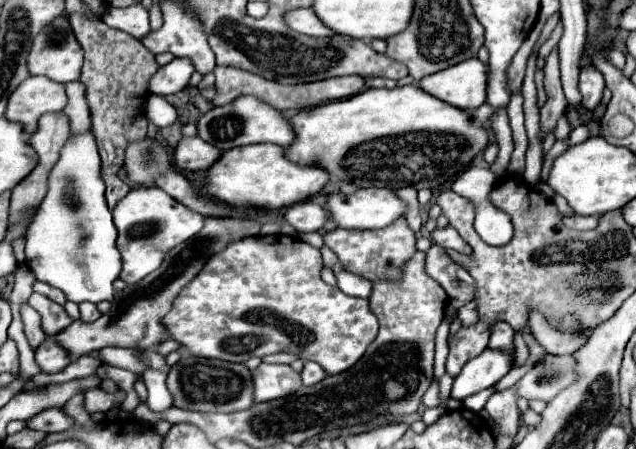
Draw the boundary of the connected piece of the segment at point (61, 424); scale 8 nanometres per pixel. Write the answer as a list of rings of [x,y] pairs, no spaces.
[[[49,409],[41,411],[35,415],[35,419],[27,421],[27,429],[33,431],[43,431],[43,433],[53,433],[53,431],[65,431],[73,425],[73,421],[61,411],[61,409]]]

